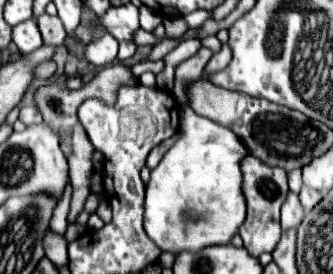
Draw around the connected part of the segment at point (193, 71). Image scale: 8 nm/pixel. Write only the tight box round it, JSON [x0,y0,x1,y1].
[173,48,213,106]

